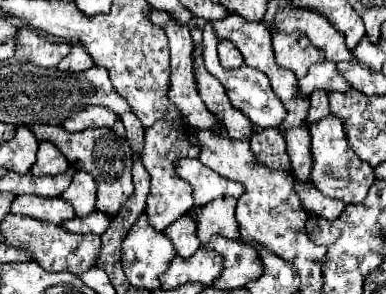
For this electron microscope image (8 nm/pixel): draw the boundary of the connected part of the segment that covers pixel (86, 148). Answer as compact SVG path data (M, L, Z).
M32 125L30 127L34 131L34 135L38 137L38 141L52 141L68 159L68 163L74 169L80 171L88 171L96 183L98 183L98 201L96 201L96 209L106 213L106 215L116 215L120 205L132 195L134 187L132 187L132 151L130 145L124 137L116 135L114 129L100 129L100 127L90 127L78 133L70 133L66 131L62 125Z

